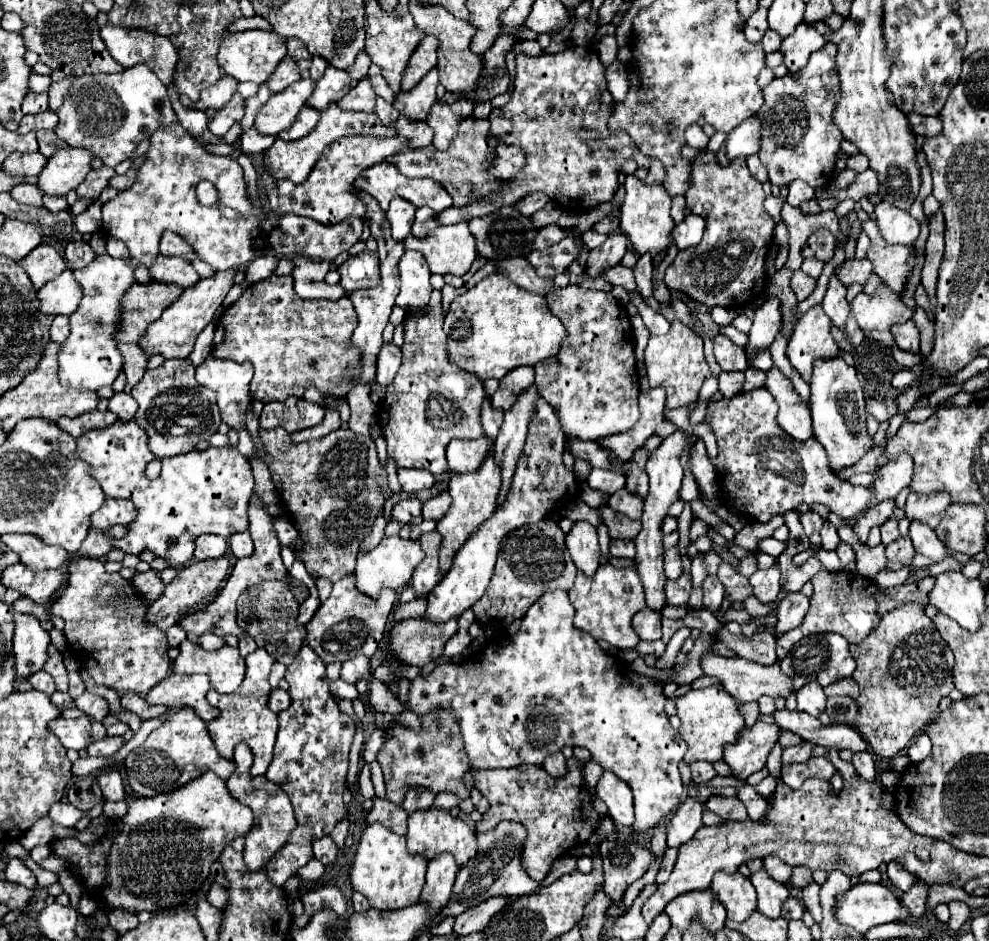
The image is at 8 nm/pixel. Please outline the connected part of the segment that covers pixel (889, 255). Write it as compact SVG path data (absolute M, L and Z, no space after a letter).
M874 220L864 222L862 230L870 238L870 248L866 252L866 258L872 262L874 272L892 290L902 292L902 284L904 284L906 272L908 272L910 248L898 246L898 244L892 244L892 246L886 244L884 238L880 238L880 232L878 232L878 226L876 226Z

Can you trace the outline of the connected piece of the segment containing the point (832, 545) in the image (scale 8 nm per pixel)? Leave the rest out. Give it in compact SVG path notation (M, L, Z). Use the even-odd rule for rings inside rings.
M826 522L826 524L822 526L820 536L822 536L822 548L824 548L824 550L836 550L840 538L838 538L836 528L834 528L830 522Z

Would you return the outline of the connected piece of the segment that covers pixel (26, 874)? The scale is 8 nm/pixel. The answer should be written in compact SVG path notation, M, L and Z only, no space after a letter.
M12 858L4 870L6 874L6 880L8 882L14 882L14 884L20 884L24 888L36 888L36 878L34 874L26 868L26 864L20 860L20 858Z

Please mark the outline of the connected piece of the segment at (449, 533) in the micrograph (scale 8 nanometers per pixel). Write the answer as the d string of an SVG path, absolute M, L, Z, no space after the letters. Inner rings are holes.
M492 454L486 458L484 466L476 474L462 474L450 480L448 494L452 496L452 506L444 518L438 520L438 532L442 534L442 546L440 546L440 570L446 574L452 566L452 560L456 552L464 546L464 542L482 526L484 520L488 520L496 508L496 498L500 490L500 468L496 466Z

